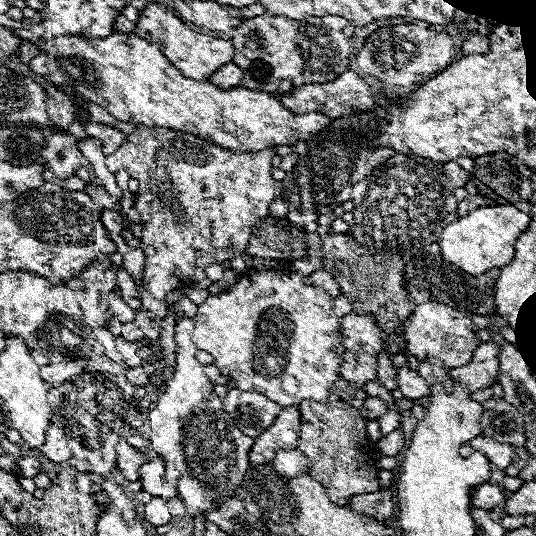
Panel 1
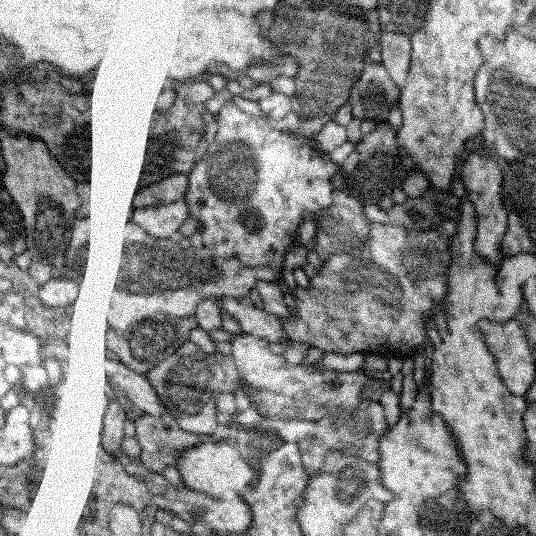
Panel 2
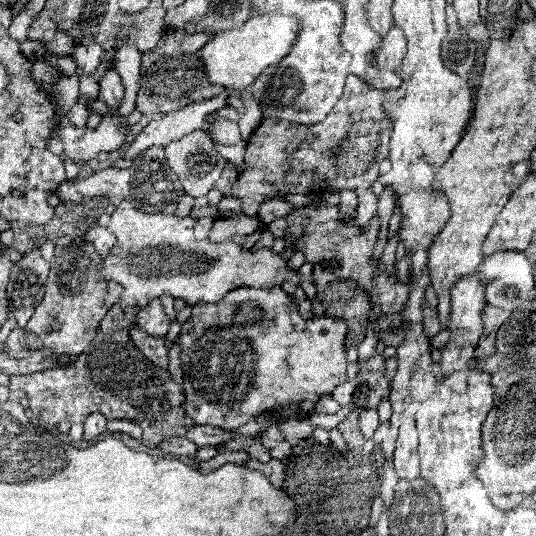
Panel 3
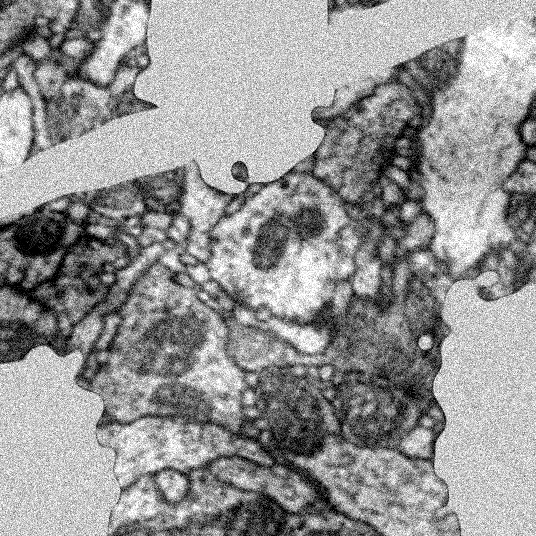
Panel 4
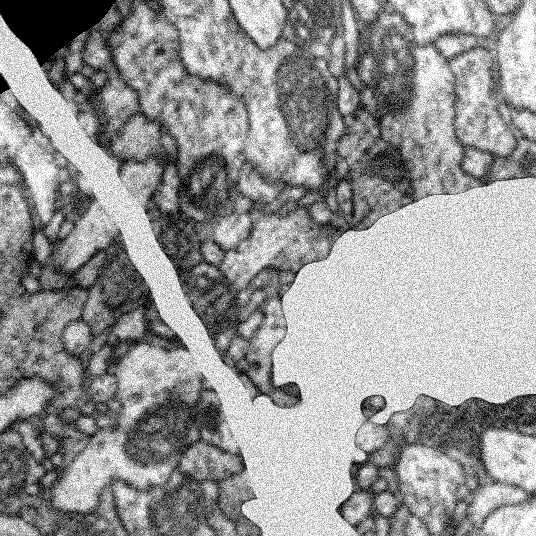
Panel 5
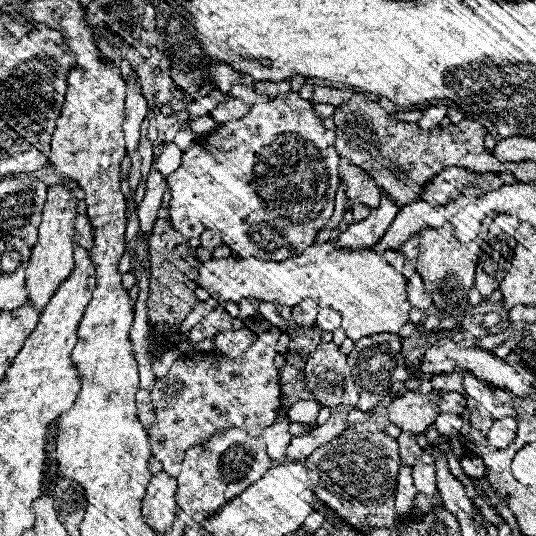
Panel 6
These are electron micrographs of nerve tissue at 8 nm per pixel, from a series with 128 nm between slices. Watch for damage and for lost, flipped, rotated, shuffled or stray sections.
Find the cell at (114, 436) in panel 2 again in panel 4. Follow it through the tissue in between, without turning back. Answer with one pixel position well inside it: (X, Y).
(78, 46)

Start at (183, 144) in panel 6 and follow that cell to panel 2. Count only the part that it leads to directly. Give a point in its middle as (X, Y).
(328, 136)

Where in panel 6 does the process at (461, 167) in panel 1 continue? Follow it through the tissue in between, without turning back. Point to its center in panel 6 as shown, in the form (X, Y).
(136, 105)

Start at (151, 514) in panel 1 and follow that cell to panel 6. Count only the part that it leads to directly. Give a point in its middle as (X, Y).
(420, 297)

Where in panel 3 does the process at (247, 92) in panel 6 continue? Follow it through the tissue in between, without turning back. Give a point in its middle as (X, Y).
(252, 446)

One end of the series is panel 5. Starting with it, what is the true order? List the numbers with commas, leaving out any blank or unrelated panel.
5, 1, 4, 2, 3, 6

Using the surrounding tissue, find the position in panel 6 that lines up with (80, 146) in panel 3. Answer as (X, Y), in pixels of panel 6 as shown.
(448, 396)

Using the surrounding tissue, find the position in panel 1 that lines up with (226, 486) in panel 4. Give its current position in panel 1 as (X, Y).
(281, 75)

